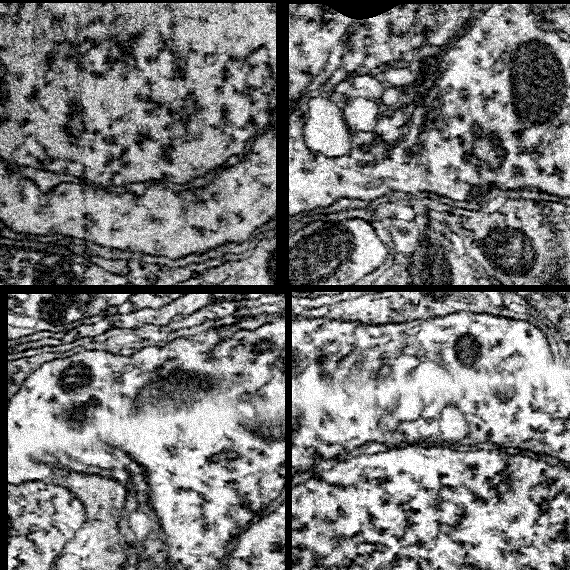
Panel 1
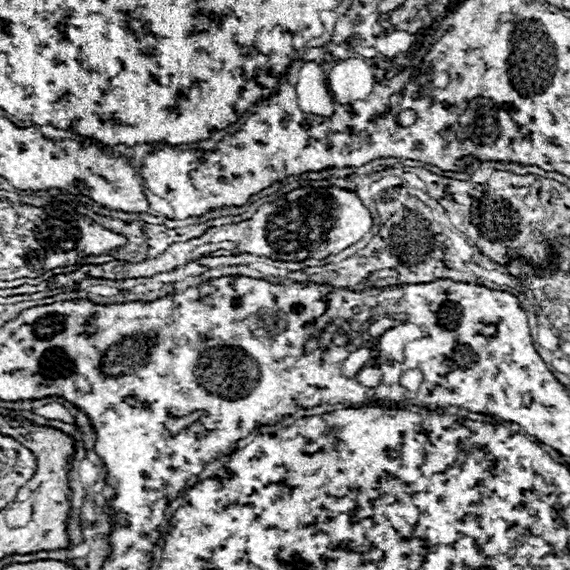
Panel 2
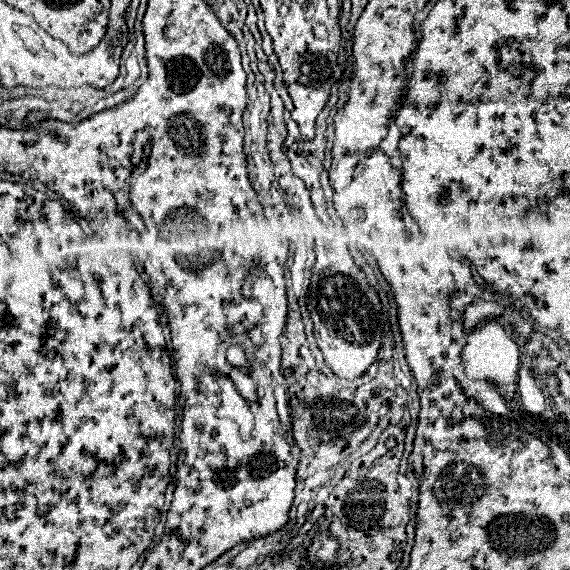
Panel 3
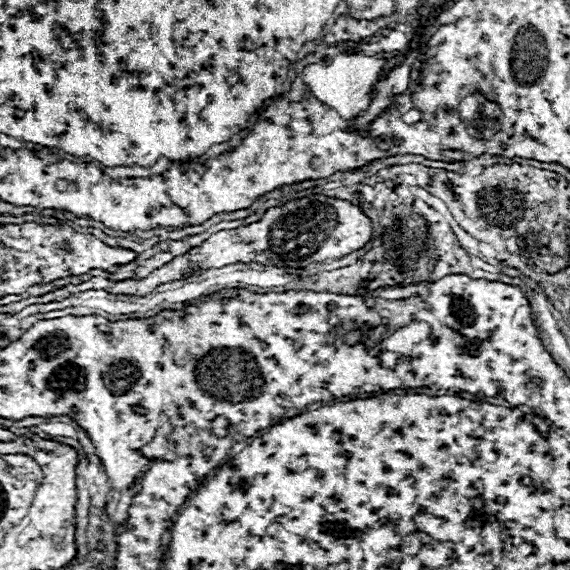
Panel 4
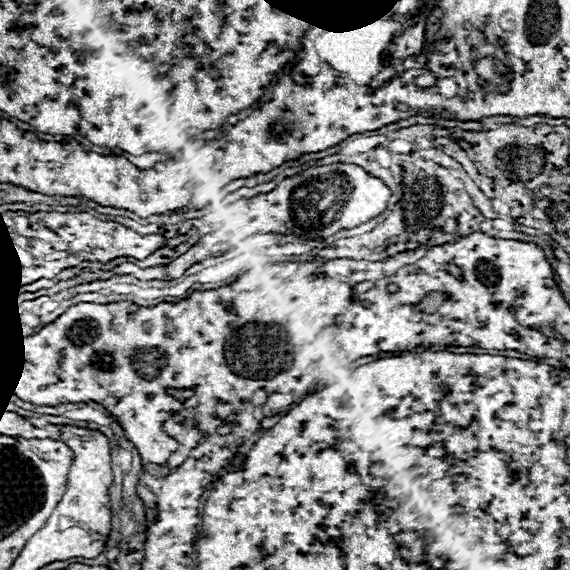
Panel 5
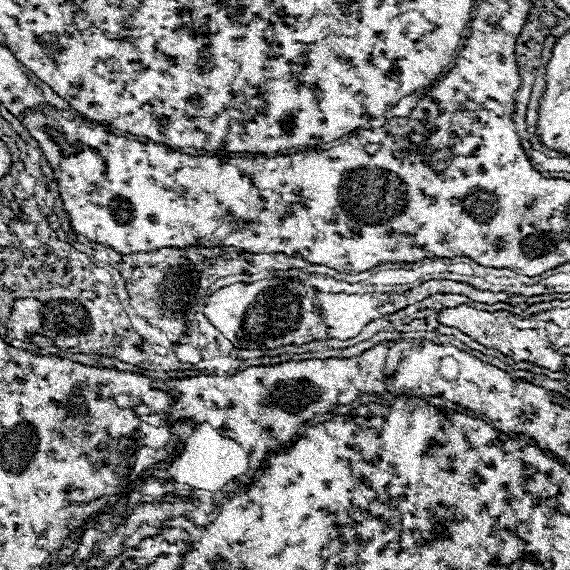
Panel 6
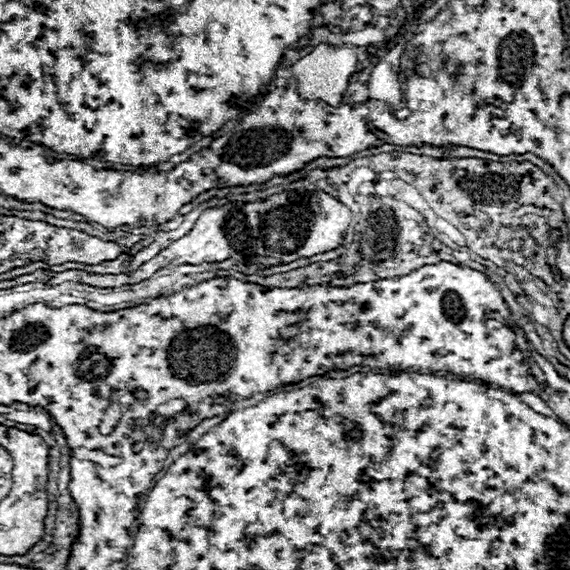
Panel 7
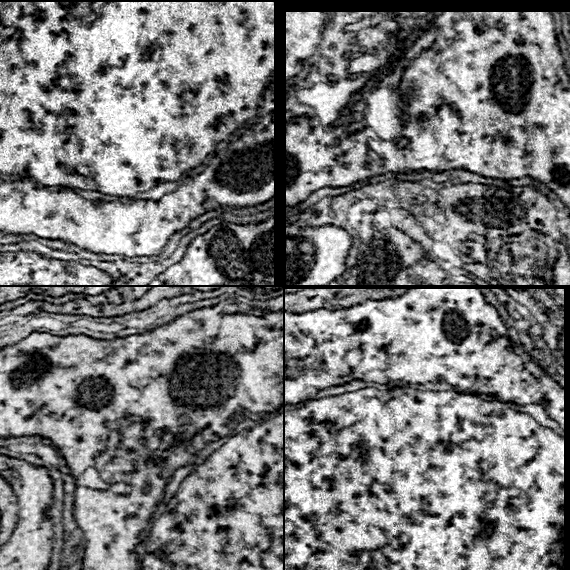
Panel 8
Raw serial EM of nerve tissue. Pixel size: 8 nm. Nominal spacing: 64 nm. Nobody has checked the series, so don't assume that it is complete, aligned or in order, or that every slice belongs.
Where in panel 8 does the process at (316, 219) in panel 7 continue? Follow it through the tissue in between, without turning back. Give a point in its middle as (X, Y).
(254, 258)

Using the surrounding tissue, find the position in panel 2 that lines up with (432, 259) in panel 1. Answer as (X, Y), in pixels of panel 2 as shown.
(418, 227)

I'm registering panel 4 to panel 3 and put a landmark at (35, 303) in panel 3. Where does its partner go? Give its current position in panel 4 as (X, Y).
(301, 539)

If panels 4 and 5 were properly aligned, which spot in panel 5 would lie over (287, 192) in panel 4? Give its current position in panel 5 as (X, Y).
(305, 158)

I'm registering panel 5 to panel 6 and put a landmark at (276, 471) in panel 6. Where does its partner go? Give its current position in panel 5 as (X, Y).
(284, 50)

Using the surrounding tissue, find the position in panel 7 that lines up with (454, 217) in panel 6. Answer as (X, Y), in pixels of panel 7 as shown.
(120, 348)

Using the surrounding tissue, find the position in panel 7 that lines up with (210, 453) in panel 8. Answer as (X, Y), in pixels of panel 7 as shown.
(202, 428)

